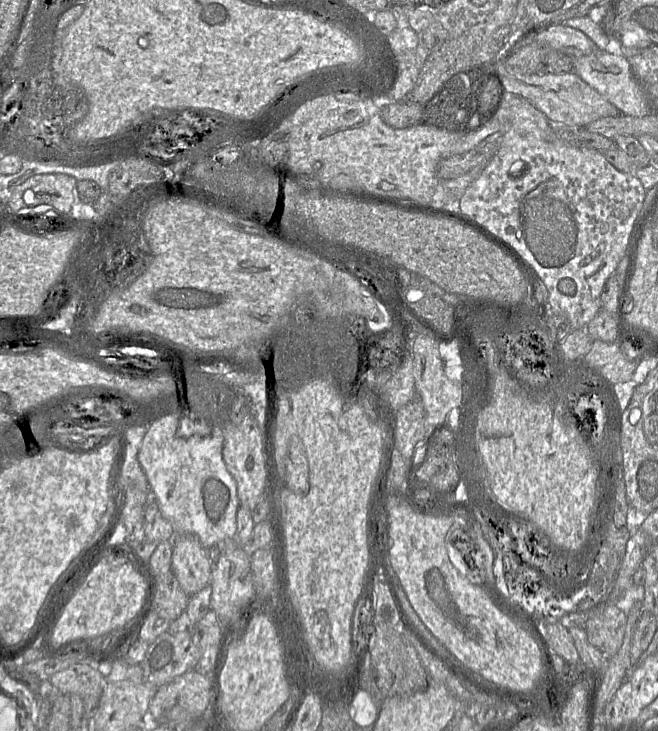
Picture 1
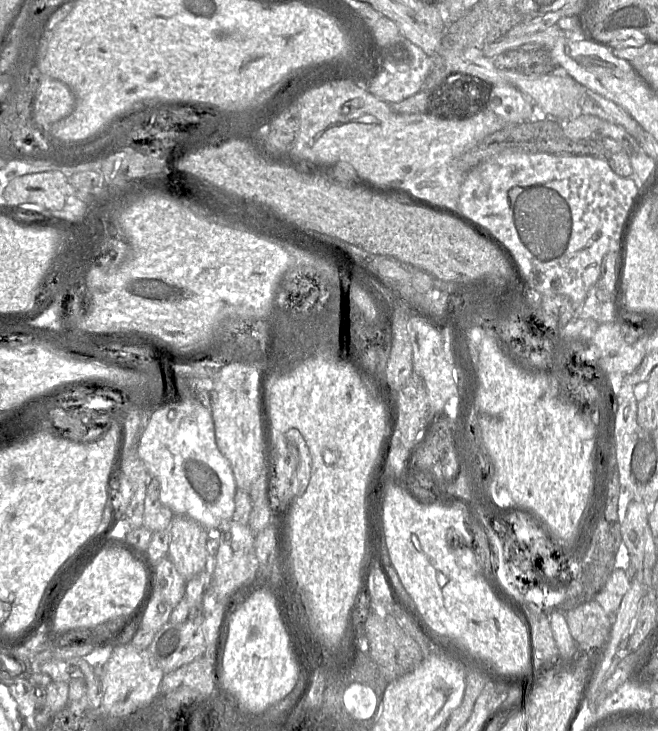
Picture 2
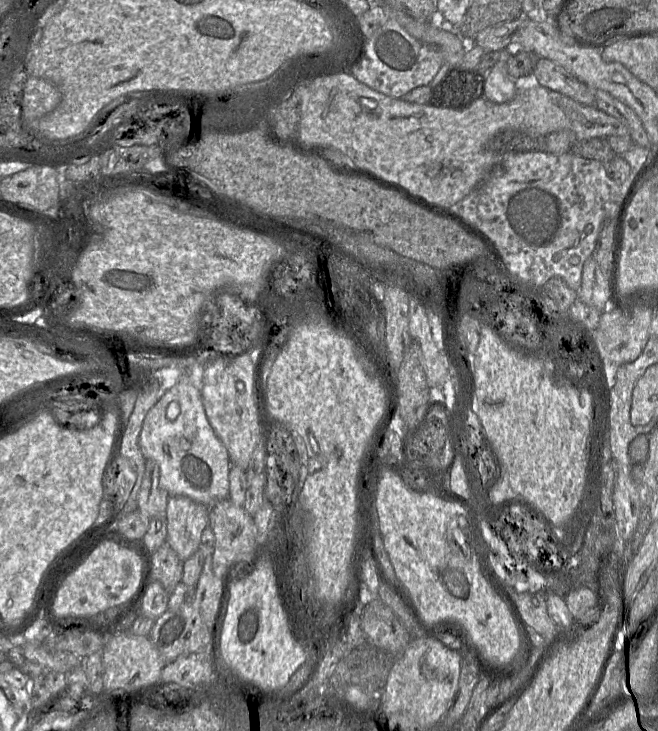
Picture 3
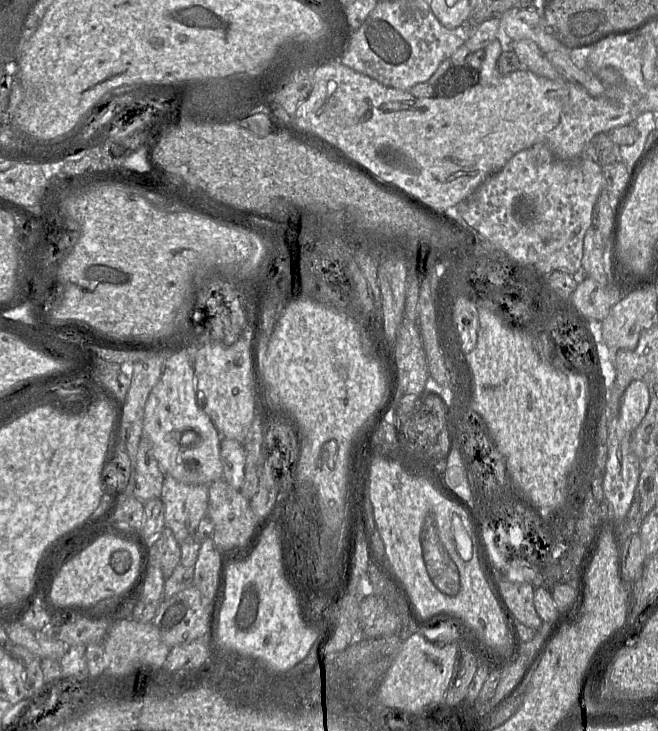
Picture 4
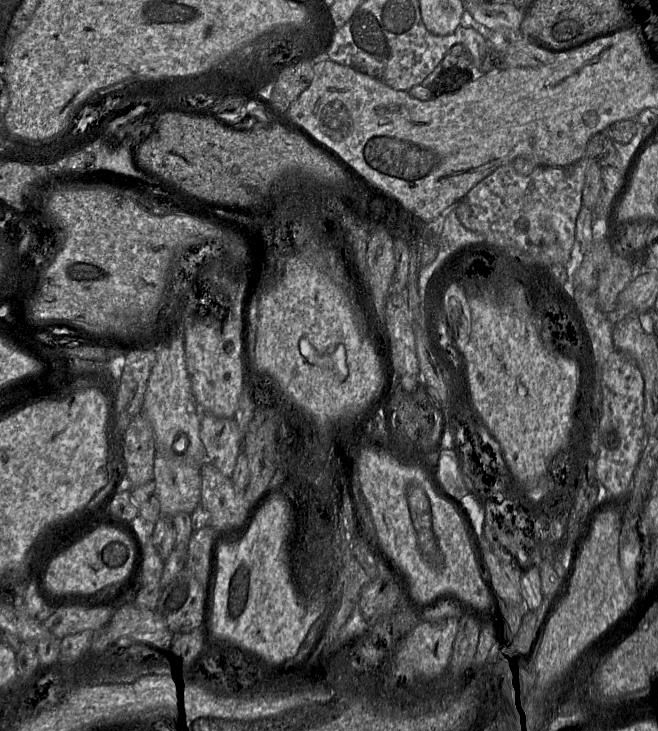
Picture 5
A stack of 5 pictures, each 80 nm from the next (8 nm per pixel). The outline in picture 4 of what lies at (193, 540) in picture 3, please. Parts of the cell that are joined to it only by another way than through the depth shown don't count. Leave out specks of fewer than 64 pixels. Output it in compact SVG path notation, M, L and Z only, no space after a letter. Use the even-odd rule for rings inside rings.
M170 475L164 476L160 499L165 508L165 523L180 546L187 538L194 535L201 519L208 516L208 486L186 484Z

